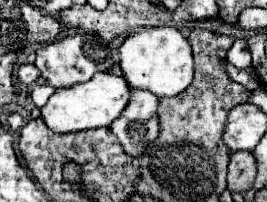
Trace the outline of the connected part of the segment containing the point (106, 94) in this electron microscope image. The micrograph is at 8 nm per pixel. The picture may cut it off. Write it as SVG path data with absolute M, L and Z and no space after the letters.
M95 73L93 79L87 83L57 89L49 97L49 103L41 107L41 117L47 123L47 127L51 127L51 131L55 133L75 133L85 129L109 127L129 105L129 99L131 99L131 89L123 77L111 73Z

